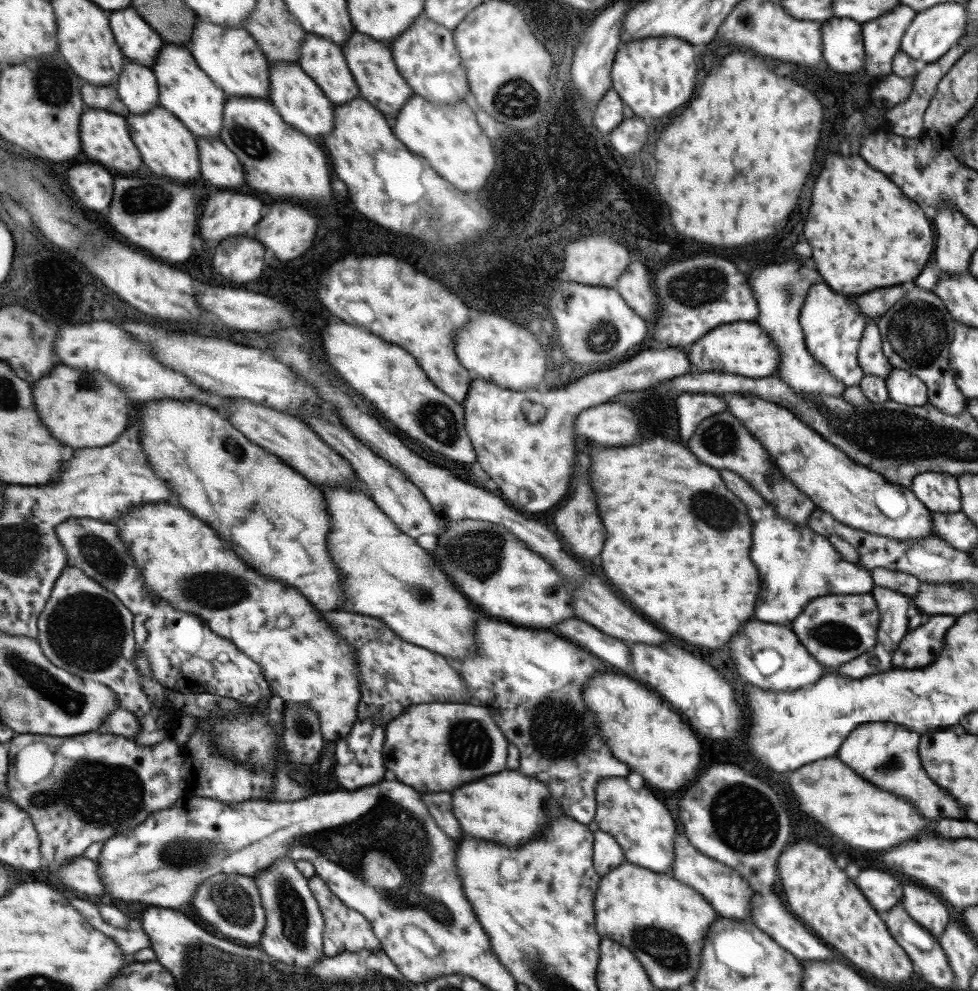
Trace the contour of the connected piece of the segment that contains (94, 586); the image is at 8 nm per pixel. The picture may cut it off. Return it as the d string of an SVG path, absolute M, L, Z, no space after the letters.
M68 566L58 579L54 595L46 610L42 612L38 622L40 631L38 641L42 644L46 655L62 669L75 673L78 677L91 679L106 684L119 697L119 707L132 712L141 725L141 732L136 736L139 746L155 746L164 740L173 738L173 722L166 721L163 716L163 699L166 687L161 682L153 682L146 678L134 663L138 650L134 634L134 612L123 604L113 592L87 576L83 569Z

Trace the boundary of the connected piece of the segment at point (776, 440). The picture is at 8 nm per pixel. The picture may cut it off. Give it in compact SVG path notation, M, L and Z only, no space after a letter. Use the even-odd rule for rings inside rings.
M723 394L721 398L727 404L727 412L731 412L737 420L740 420L748 433L768 452L780 473L805 496L808 496L815 508L827 512L833 520L852 529L900 541L935 535L931 530L930 512L918 498L913 496L910 487L891 484L879 473L858 465L786 408L777 406L777 404L769 404L761 398L747 396L747 394L731 394L729 398L725 398L725 394Z

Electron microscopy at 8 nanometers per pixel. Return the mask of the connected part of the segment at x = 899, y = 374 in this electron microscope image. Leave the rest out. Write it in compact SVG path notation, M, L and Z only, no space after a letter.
M891 369L884 378L888 398L904 406L922 406L926 402L926 386L916 376L901 369Z

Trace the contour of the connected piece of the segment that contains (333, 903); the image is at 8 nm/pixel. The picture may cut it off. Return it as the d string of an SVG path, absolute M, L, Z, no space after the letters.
M318 874L310 878L310 887L318 897L318 903L326 920L324 942L326 956L339 956L344 952L359 952L360 950L382 950L383 945L375 934L374 925L358 910L349 908L330 888Z

